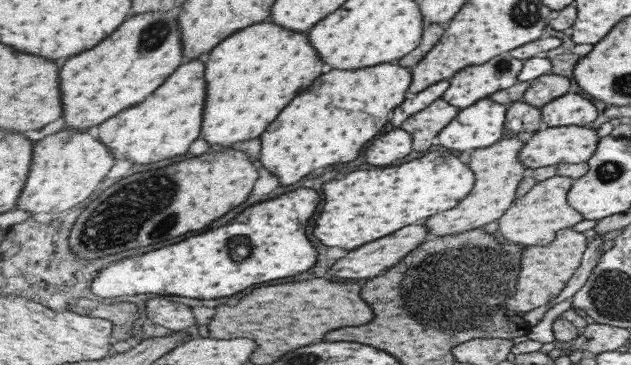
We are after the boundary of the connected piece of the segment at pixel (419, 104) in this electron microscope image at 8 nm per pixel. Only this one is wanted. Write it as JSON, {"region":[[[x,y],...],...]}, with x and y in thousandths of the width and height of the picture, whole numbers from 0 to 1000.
{"region":[[[713,216],[700,219],[700,227],[689,227],[686,236],[677,238],[666,255],[650,260],[642,271],[635,290],[631,290],[621,310],[620,342],[624,351],[637,351],[637,340],[658,310],[681,293],[691,271],[697,271],[707,244],[713,238]]]}

